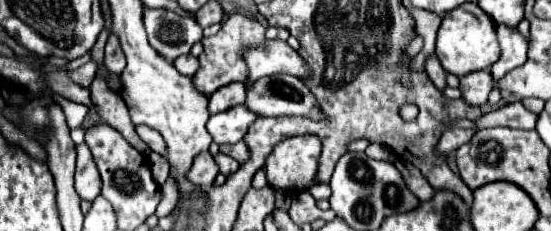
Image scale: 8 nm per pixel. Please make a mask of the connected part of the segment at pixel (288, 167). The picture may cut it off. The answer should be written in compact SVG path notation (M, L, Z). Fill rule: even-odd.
M297 135L275 145L265 161L267 183L273 189L309 191L317 185L317 165L321 155L321 141L317 135Z

